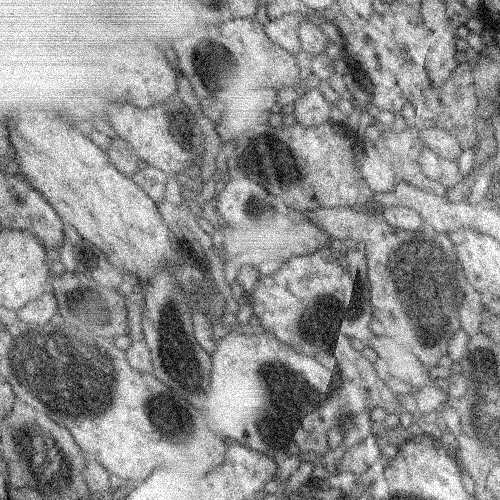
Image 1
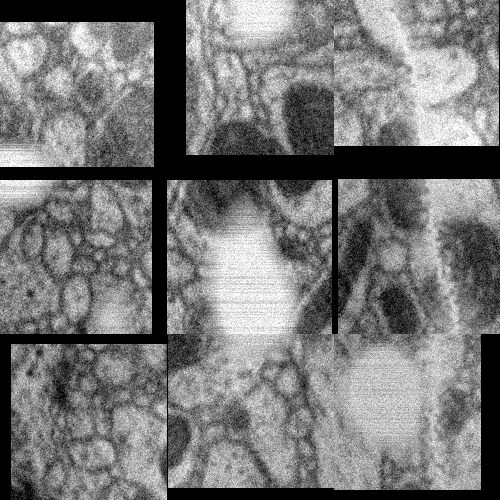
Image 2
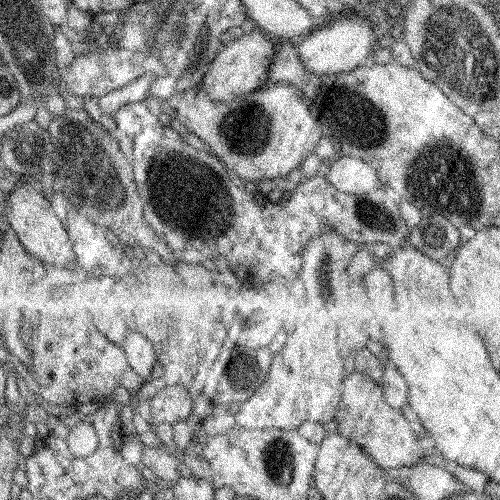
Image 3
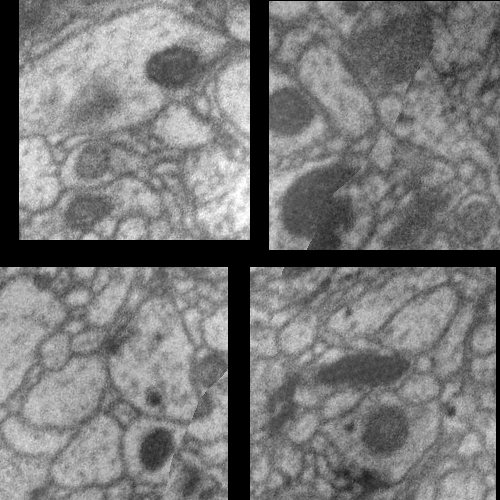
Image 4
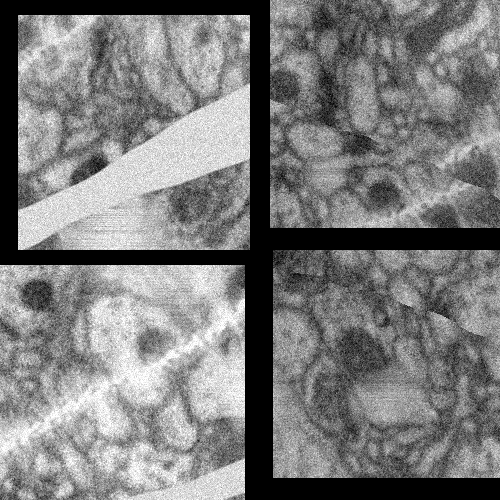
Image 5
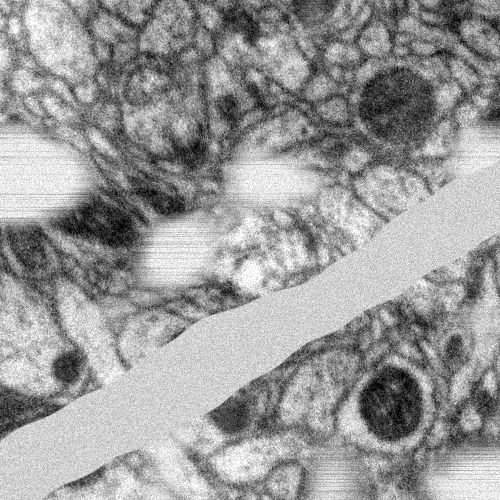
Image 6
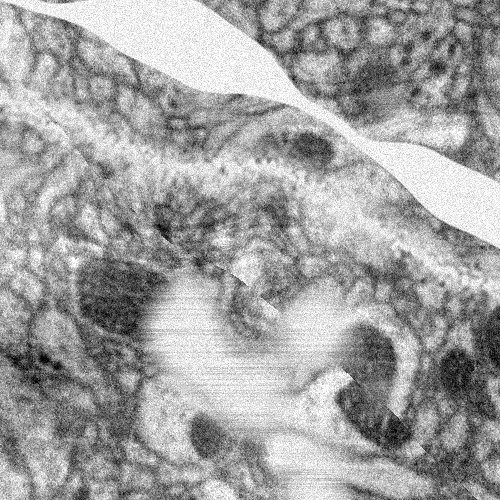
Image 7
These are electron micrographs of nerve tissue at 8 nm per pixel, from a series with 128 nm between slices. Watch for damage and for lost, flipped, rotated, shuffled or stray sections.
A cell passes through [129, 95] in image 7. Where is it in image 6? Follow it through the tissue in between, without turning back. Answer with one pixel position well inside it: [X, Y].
[227, 93]

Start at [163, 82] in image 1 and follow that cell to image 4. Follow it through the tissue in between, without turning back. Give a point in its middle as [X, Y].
[94, 457]

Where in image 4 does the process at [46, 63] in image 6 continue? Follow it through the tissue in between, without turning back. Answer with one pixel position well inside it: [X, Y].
[64, 397]

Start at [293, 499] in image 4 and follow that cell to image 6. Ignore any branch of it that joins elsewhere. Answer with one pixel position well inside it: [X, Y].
[374, 41]

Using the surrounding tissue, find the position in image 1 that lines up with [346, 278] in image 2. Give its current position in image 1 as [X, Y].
[165, 313]

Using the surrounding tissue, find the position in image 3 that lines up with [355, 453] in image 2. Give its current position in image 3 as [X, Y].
[461, 374]

